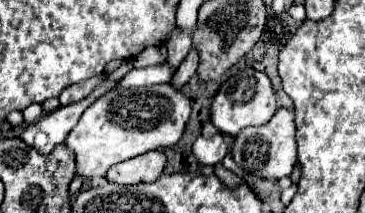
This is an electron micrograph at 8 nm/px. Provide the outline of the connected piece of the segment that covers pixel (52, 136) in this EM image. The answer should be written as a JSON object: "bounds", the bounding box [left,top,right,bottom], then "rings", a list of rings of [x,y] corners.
{"bounds":[20,82,114,154],"rings":[[[104,82],[102,86],[98,86],[88,98],[80,100],[80,102],[74,102],[74,104],[68,104],[68,106],[60,106],[58,110],[42,116],[38,122],[26,126],[22,132],[20,132],[20,138],[36,148],[38,152],[42,154],[50,154],[58,144],[62,144],[66,140],[66,136],[70,134],[70,130],[76,126],[76,122],[80,120],[82,112],[98,98],[102,96],[104,92],[112,90],[114,88],[114,82]]]}

